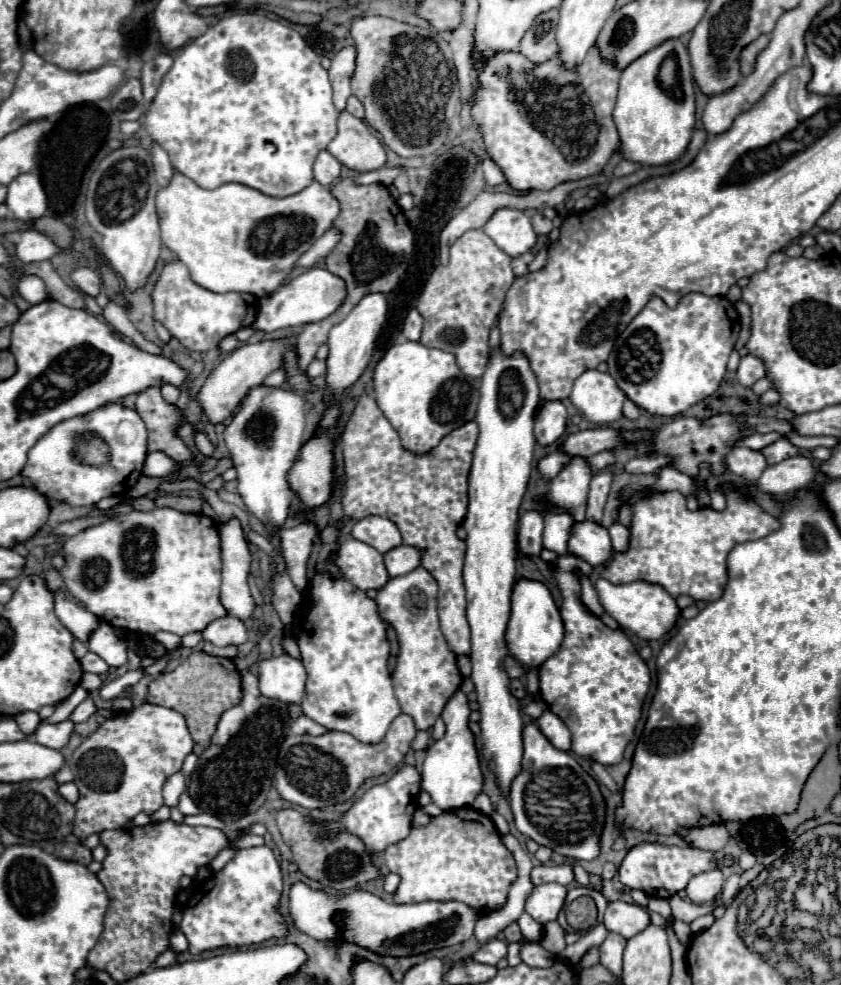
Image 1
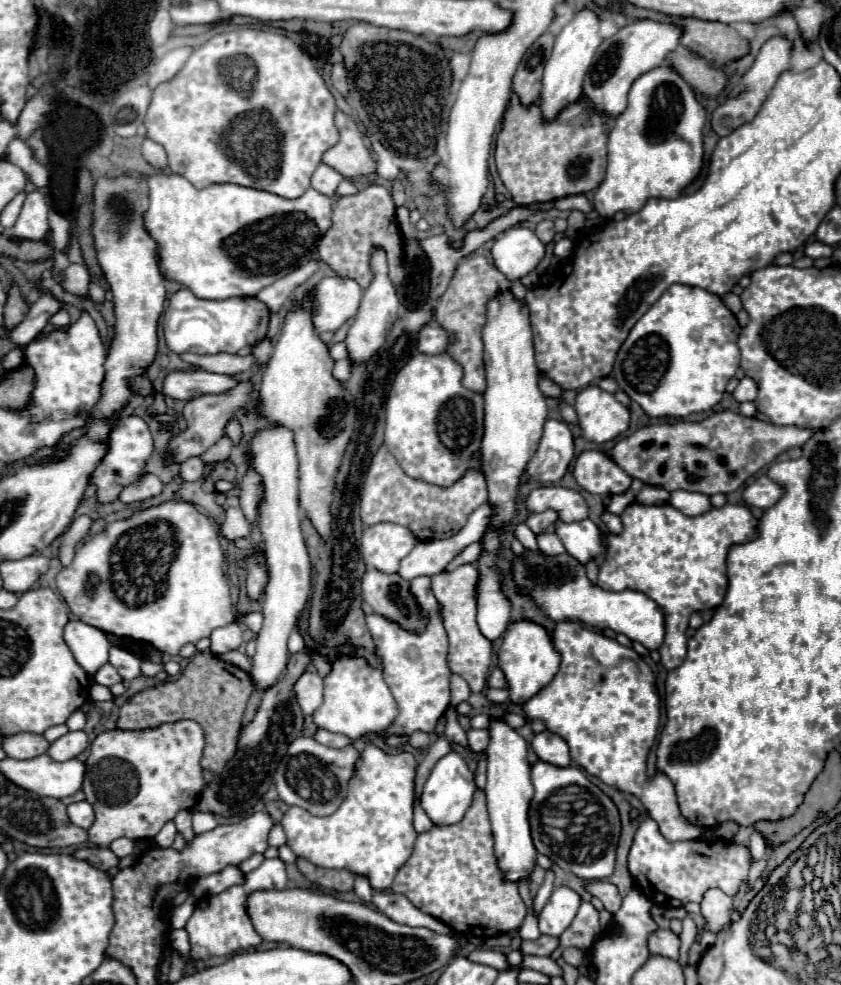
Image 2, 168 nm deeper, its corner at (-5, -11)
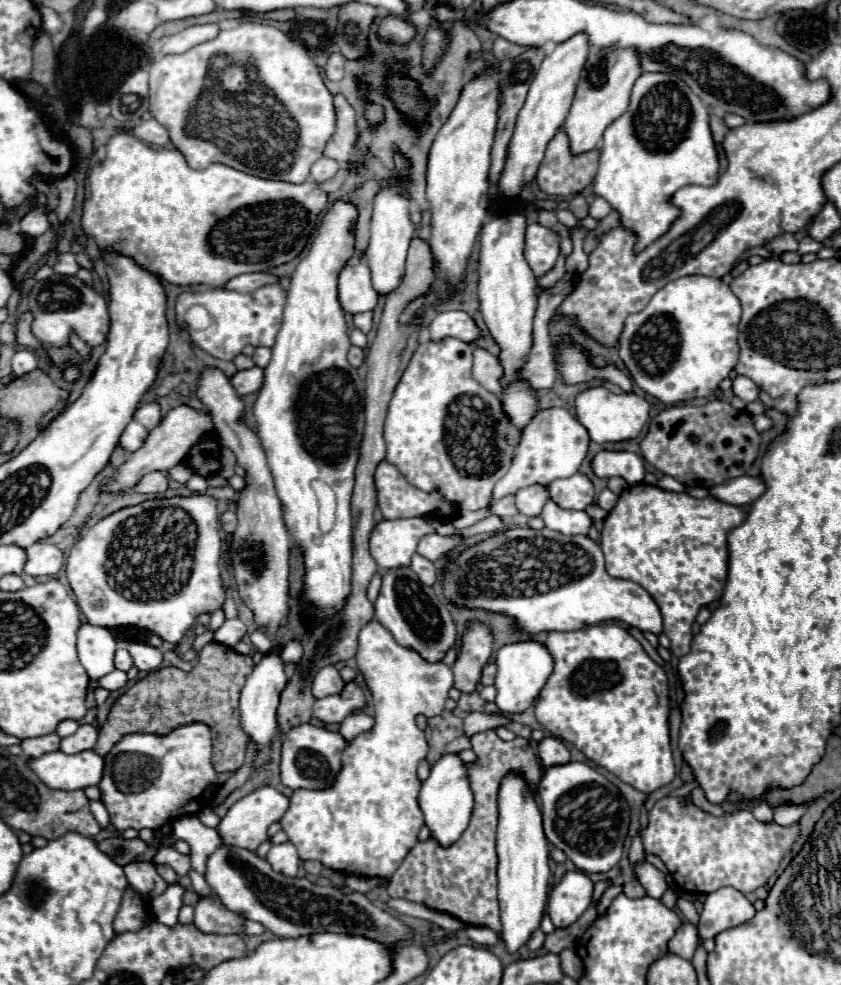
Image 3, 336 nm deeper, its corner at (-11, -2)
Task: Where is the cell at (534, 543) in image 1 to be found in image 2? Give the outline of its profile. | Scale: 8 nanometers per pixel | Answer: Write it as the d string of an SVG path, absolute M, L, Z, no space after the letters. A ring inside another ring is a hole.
M542 511L542 513L536 513L536 515L530 515L528 519L526 519L526 525L538 535L538 533L542 533L546 527L550 527L550 525L554 525L558 521L558 515L556 515L556 511Z

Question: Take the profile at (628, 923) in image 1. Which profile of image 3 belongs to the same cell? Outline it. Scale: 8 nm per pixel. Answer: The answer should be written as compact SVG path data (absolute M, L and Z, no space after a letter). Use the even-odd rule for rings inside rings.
M684 922L676 930L676 934L670 938L668 952L678 954L678 956L690 960L692 954L694 954L694 950L696 950L696 944L698 944L698 930L690 922Z

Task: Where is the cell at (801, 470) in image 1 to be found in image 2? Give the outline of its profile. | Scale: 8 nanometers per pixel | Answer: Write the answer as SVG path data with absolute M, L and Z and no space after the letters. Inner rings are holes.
M760 475L744 489L742 499L748 507L768 509L782 497L782 493L784 493L784 489L780 485L770 481L766 475Z

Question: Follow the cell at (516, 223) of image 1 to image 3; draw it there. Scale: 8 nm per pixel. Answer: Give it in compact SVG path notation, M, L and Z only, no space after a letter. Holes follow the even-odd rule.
M542 224L526 226L524 258L536 276L546 274L560 254L560 236Z

